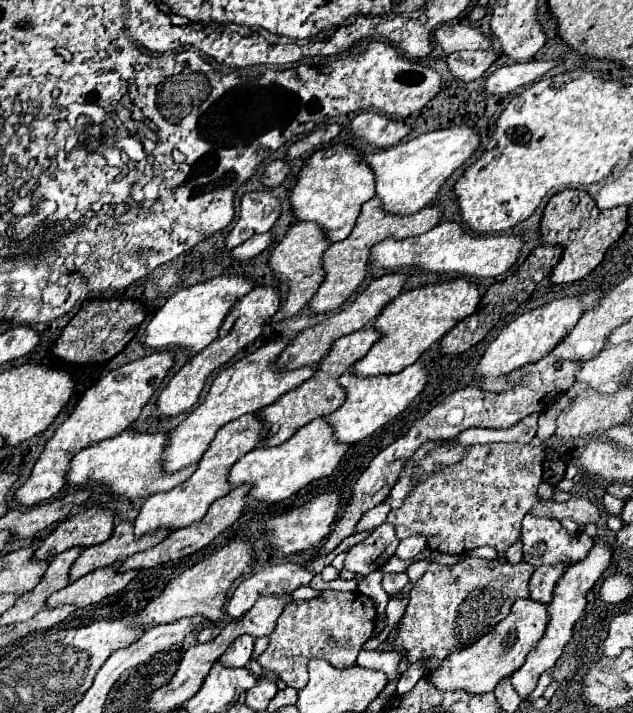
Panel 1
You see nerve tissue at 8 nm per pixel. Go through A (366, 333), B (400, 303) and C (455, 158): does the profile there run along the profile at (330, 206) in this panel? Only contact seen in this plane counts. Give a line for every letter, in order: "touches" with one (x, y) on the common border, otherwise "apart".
A: apart
B: apart
C: touches (371, 171)

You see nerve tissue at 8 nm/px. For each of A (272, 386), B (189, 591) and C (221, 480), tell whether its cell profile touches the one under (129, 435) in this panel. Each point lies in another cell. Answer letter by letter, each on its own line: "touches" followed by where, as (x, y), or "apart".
A: touches (161, 460)
B: apart
C: touches (177, 484)

